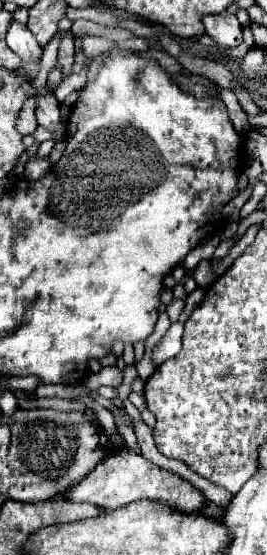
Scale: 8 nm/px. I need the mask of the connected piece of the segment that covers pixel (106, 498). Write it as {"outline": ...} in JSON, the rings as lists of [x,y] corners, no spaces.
{"outline":[[[123,449],[119,453],[105,457],[101,463],[95,465],[95,469],[91,469],[87,473],[87,477],[83,477],[79,483],[73,483],[65,493],[61,493],[61,497],[69,499],[69,501],[87,501],[105,511],[117,509],[121,505],[127,505],[127,503],[139,501],[139,499],[159,501],[181,513],[195,513],[205,503],[205,497],[191,483],[187,483],[185,479],[181,479],[175,473],[159,469],[145,457],[133,453],[131,449]]]}

